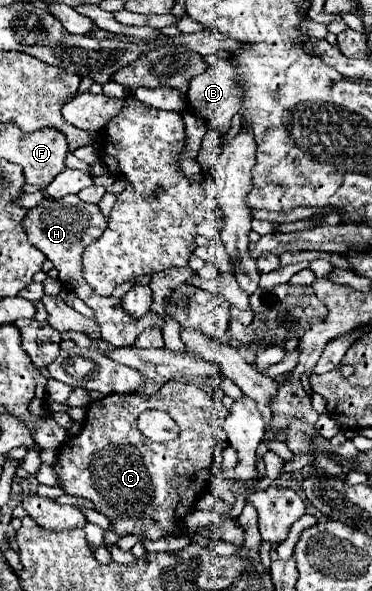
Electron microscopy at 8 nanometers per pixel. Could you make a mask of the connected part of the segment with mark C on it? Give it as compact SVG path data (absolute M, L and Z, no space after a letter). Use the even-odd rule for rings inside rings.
M167 381L167 383L161 387L161 393L157 393L157 395L145 395L145 397L143 397L143 395L135 395L135 393L123 393L123 395L115 393L115 395L111 395L111 397L103 397L103 399L99 399L99 401L93 401L93 403L87 407L87 417L85 417L85 423L83 423L83 427L81 427L81 433L69 437L69 439L59 447L57 461L55 461L53 469L55 469L57 477L59 477L61 489L63 489L67 495L83 497L83 499L91 501L91 503L93 503L93 509L99 511L99 513L103 513L103 515L109 519L111 531L117 533L119 537L123 537L123 535L141 535L145 541L157 541L157 539L167 537L167 535L179 535L179 533L185 533L185 517L195 511L195 501L199 499L199 495L203 495L203 493L209 489L209 481L211 481L213 475L211 475L209 463L205 463L205 459L213 453L213 447L215 447L217 439L223 437L223 433L225 433L225 431L223 431L223 421L227 419L227 413L229 413L229 411L227 411L223 405L219 405L211 395L207 395L203 389L199 389L199 387L191 385L191 383ZM151 407L163 409L163 411L167 411L167 413L173 417L173 421L179 425L179 437L177 437L177 439L167 441L167 443L153 443L153 441L149 441L147 437L141 435L141 431L137 429L137 423L135 423L135 421L137 421L137 415L139 415L141 411L145 411L145 409L151 409Z

